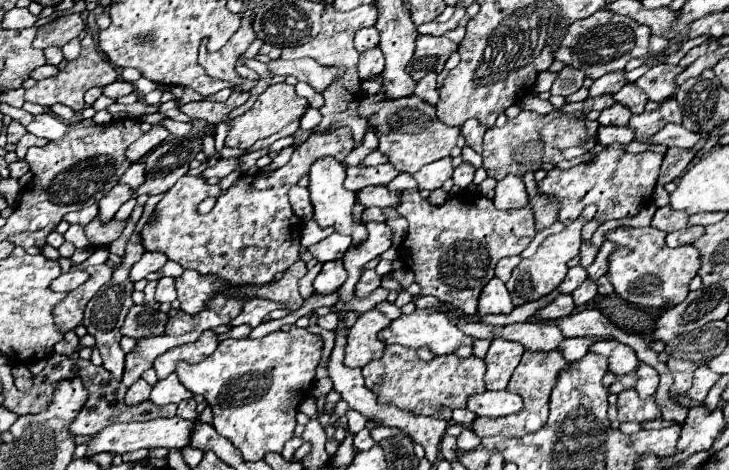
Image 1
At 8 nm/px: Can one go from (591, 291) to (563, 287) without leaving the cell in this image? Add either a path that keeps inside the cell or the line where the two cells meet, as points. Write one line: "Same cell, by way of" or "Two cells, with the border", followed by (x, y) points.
Two cells, with the border (572, 295), (572, 292), (574, 292), (574, 290), (581, 286), (587, 278)

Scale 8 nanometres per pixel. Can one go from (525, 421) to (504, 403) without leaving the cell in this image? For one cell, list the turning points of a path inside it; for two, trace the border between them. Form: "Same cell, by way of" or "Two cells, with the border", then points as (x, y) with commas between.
Two cells, with the border (477, 417), (499, 418), (519, 414), (523, 410), (523, 400), (520, 395), (507, 389)

